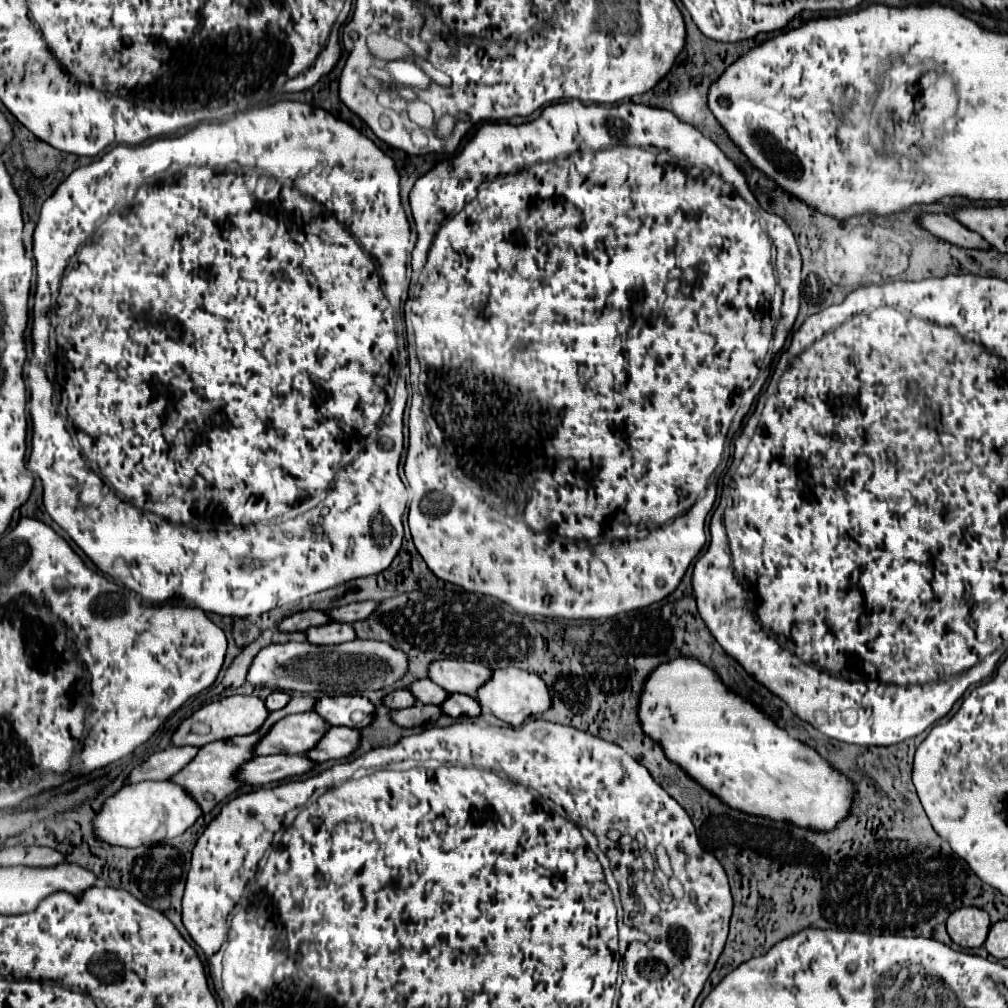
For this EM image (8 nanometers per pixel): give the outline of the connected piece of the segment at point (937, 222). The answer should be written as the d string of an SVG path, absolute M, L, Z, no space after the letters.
M924 214L920 220L920 226L930 230L934 236L956 244L960 248L972 248L972 250L990 250L992 246L978 234L968 230L966 226L958 224L958 220L950 218L950 216L938 216L938 214Z

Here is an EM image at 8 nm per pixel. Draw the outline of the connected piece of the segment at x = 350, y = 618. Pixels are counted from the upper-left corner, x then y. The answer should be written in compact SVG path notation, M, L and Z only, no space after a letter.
M366 600L366 602L356 602L356 604L330 610L330 616L334 616L334 622L356 622L356 620L368 618L376 608L378 608L378 602Z

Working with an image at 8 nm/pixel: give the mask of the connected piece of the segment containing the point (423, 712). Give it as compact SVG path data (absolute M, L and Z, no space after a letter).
M420 702L414 708L392 712L394 722L404 726L404 728L424 726L426 722L436 722L440 716L442 716L442 708L440 706L428 706L428 704L420 704Z

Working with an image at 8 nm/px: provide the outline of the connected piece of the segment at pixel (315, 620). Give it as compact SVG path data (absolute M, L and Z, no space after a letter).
M304 610L304 612L298 612L298 614L284 618L278 628L284 630L284 632L304 632L312 626L324 626L324 624L330 624L330 622L332 622L332 618L326 612Z

